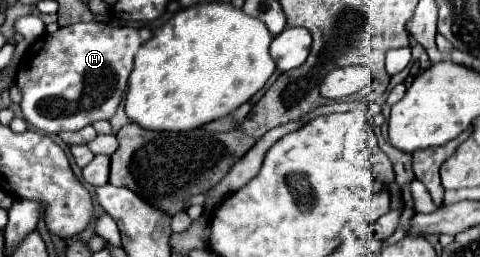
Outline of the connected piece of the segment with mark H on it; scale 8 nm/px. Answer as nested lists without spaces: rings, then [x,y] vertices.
[[[78,22],[60,28],[54,34],[40,36],[22,56],[16,86],[22,92],[22,114],[24,120],[34,124],[44,134],[58,134],[62,130],[80,130],[96,120],[110,120],[124,96],[128,86],[128,76],[132,72],[132,62],[138,48],[152,38],[148,28],[112,28],[102,22]]]

